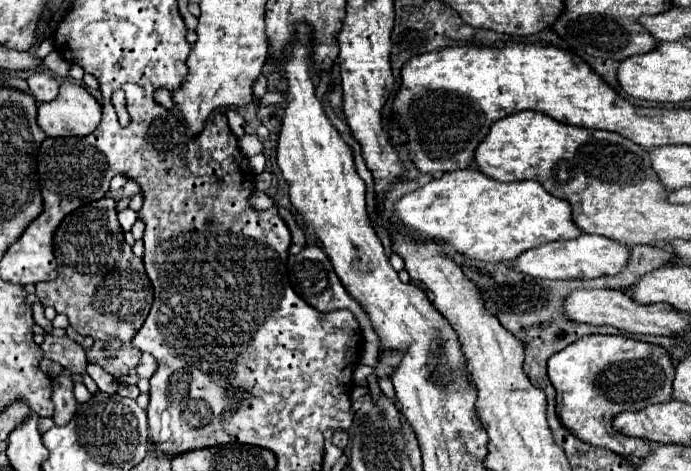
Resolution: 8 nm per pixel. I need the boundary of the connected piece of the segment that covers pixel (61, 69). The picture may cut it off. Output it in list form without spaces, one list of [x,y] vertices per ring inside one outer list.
[[[52,51],[42,60],[41,64],[46,66],[49,70],[52,71],[53,74],[57,76],[69,76],[71,64],[65,60],[65,58],[59,52]]]

